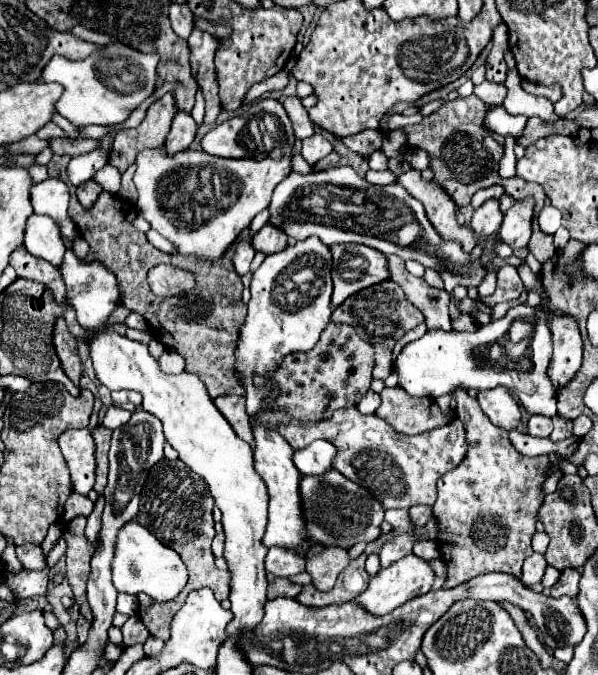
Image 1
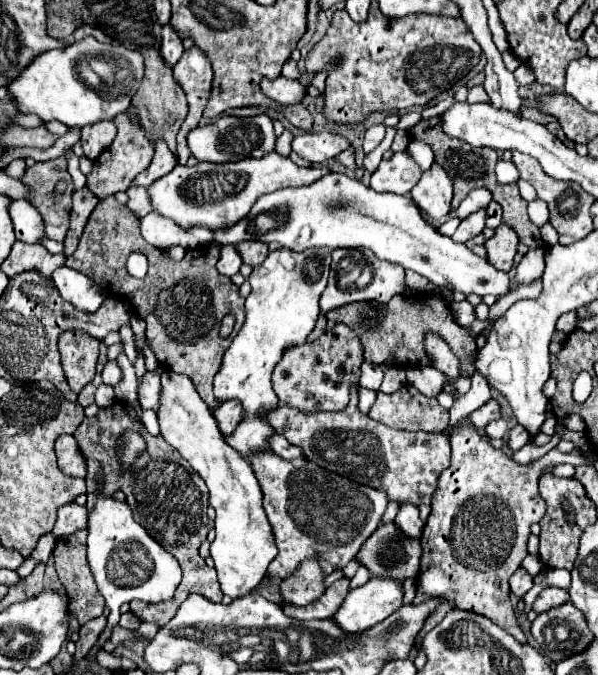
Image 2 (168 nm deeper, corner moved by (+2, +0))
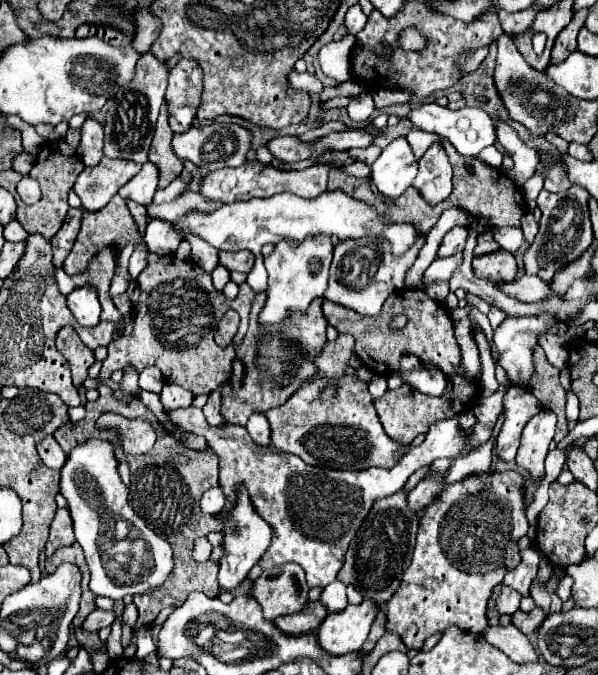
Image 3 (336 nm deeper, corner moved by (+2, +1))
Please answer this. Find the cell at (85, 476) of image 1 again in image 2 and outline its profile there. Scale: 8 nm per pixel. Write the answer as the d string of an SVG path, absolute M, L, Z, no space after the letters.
M73 435L57 437L55 455L57 455L57 465L65 475L85 477L85 461L83 461L83 455L77 449Z

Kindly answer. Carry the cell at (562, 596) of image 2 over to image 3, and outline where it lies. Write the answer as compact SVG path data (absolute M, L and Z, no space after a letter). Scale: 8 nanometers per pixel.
M535 606L531 612L523 612L523 610L517 610L513 614L513 624L523 632L523 634L529 634L529 632L535 632L535 628L541 624L541 620L545 620L547 614L543 614L543 610L539 606Z

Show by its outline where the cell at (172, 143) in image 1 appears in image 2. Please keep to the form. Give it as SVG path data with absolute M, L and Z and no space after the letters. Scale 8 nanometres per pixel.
M157 141L155 145L155 155L153 155L153 161L151 165L141 171L135 179L133 179L133 187L149 187L153 181L157 181L159 177L167 175L173 167L177 165L177 157L169 151L169 147L163 143L163 141Z

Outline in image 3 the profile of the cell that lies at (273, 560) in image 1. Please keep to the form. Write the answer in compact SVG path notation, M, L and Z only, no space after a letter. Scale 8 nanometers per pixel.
M189 406L189 408L175 408L173 412L165 410L165 412L179 428L207 438L209 448L219 456L219 486L225 492L227 504L231 504L235 500L237 484L245 482L255 510L273 526L273 540L271 540L273 544L269 546L265 556L259 560L259 564L263 568L275 568L275 566L281 566L281 564L287 564L287 562L297 562L307 572L307 584L311 588L315 588L315 586L325 588L327 584L331 584L337 578L337 572L343 566L345 552L347 552L353 536L357 534L357 528L361 528L365 516L369 514L369 508L373 508L373 504L377 500L399 492L413 472L417 472L423 466L429 466L433 460L437 460L437 458L457 460L457 458L463 458L463 456L481 448L481 444L471 444L469 450L465 450L463 444L465 444L465 436L469 436L469 430L465 432L463 428L459 428L459 418L455 416L455 418L449 418L449 420L435 422L427 432L425 442L415 446L415 448L409 448L409 452L401 458L401 462L397 466L393 466L391 470L389 468L387 470L385 468L369 468L369 470L361 470L361 472L331 470L331 468L321 468L321 466L309 466L299 456L285 454L277 448L259 446L251 440L249 432L243 426L223 424L219 428L209 428L209 422L205 420L201 408Z

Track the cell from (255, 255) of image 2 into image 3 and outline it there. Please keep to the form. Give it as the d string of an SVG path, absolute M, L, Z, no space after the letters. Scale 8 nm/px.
M219 252L219 264L229 270L239 270L247 274L255 264L255 256L251 252Z

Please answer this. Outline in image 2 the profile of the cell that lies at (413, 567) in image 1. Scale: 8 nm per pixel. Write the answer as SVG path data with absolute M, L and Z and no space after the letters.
M371 579L363 587L349 591L343 605L333 615L335 625L345 633L363 633L387 619L401 607L401 581Z

